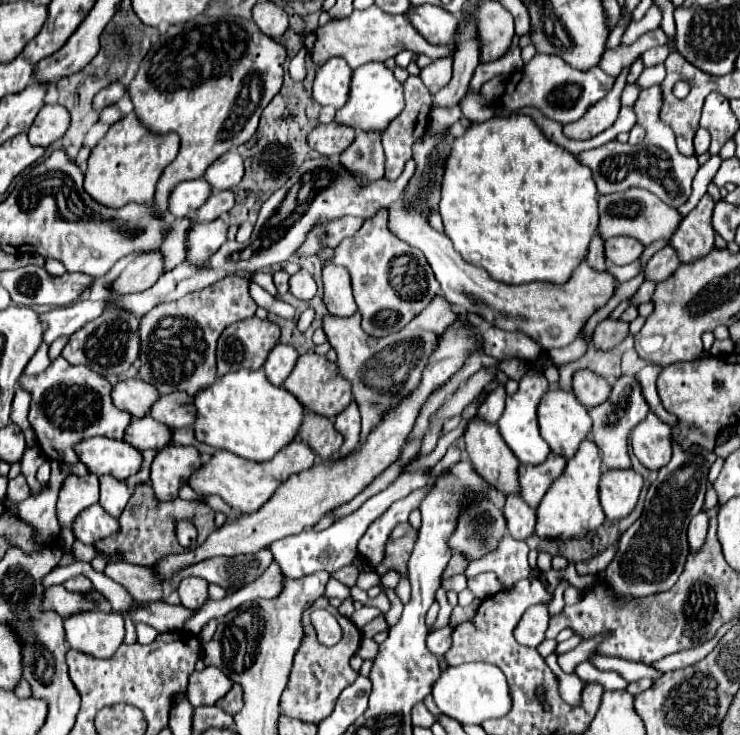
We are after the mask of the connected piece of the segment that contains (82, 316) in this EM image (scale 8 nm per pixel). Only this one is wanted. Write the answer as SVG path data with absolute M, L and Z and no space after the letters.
M78 300L64 308L54 308L40 316L44 324L44 342L52 344L60 336L70 336L80 330L86 322L98 318L106 308L106 302L92 302L92 300Z

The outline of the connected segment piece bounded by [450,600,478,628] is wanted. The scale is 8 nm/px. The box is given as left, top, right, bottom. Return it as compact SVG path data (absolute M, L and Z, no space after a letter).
M476 600L474 604L470 604L468 608L462 608L462 606L456 606L456 608L452 610L452 616L450 616L450 626L454 628L454 626L458 626L460 622L464 622L464 620L472 618L472 616L474 616L474 612L476 612L476 608L478 608L478 600Z

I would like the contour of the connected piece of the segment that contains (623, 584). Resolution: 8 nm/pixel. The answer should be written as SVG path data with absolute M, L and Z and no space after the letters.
M672 442L672 448L672 460L658 470L656 482L648 488L642 516L620 536L616 558L604 570L606 582L610 582L618 594L656 594L672 588L690 554L686 530L690 520L702 512L708 488L706 478L716 454L702 448L684 452L676 442Z

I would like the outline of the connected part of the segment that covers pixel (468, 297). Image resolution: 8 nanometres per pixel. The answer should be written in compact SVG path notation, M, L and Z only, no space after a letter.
M402 204L400 208L388 208L388 228L402 242L416 246L426 256L428 264L434 270L436 280L442 286L448 302L462 306L466 312L482 316L496 328L508 332L522 332L534 338L544 350L568 346L584 322L602 308L616 290L616 280L608 272L596 272L586 262L576 266L574 274L564 286L554 286L548 282L528 282L528 284L502 284L486 274L484 268L472 266L464 262L464 258L452 248L452 242L446 234L434 230L428 224L428 218L412 208L410 204Z

